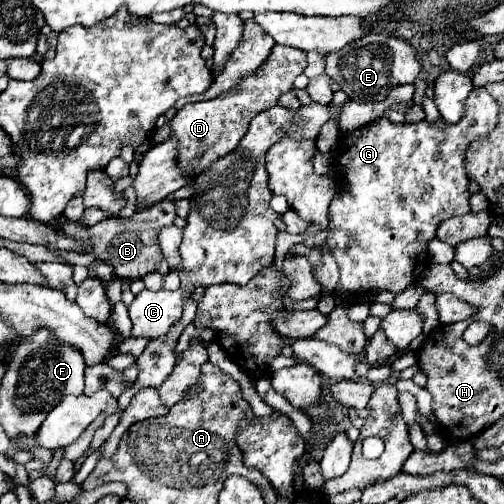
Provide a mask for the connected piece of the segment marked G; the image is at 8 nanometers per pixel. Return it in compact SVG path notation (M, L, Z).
M474 88L466 100L466 116L458 122L458 124L446 124L442 120L438 120L436 124L428 124L428 122L416 122L416 124L392 124L388 120L376 120L370 122L354 132L348 134L340 134L338 146L332 152L334 158L334 166L338 166L338 176L340 178L348 178L348 182L352 184L350 192L338 192L332 200L330 206L330 220L332 220L332 232L334 232L334 252L336 252L336 262L340 268L340 280L336 284L336 290L342 294L354 294L354 292L370 292L370 290L392 290L392 292L402 292L408 284L418 282L424 276L424 270L428 268L428 242L436 236L436 228L440 224L440 220L446 220L450 216L458 216L458 214L466 214L470 212L470 192L468 192L468 176L466 176L466 168L464 168L464 154L468 150L468 144L480 136L490 134L496 128L498 122L498 104L496 100L486 92L486 88Z

